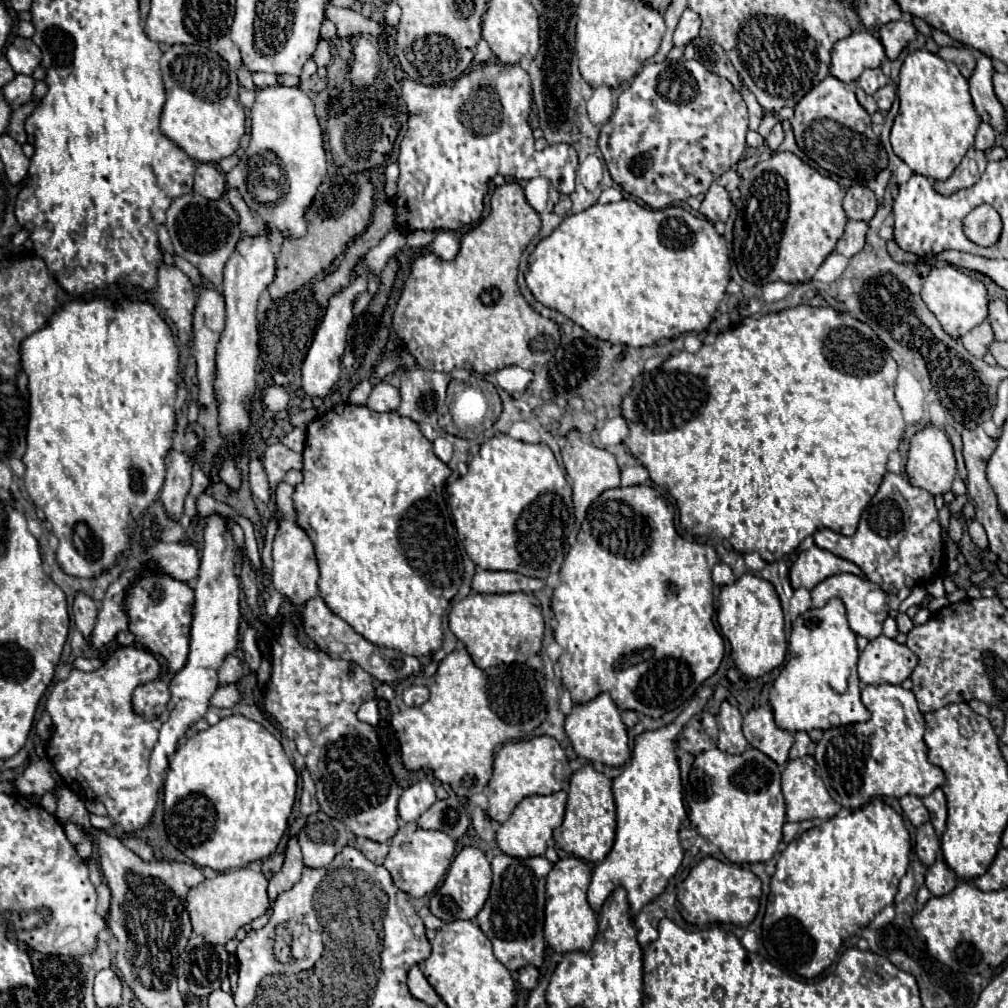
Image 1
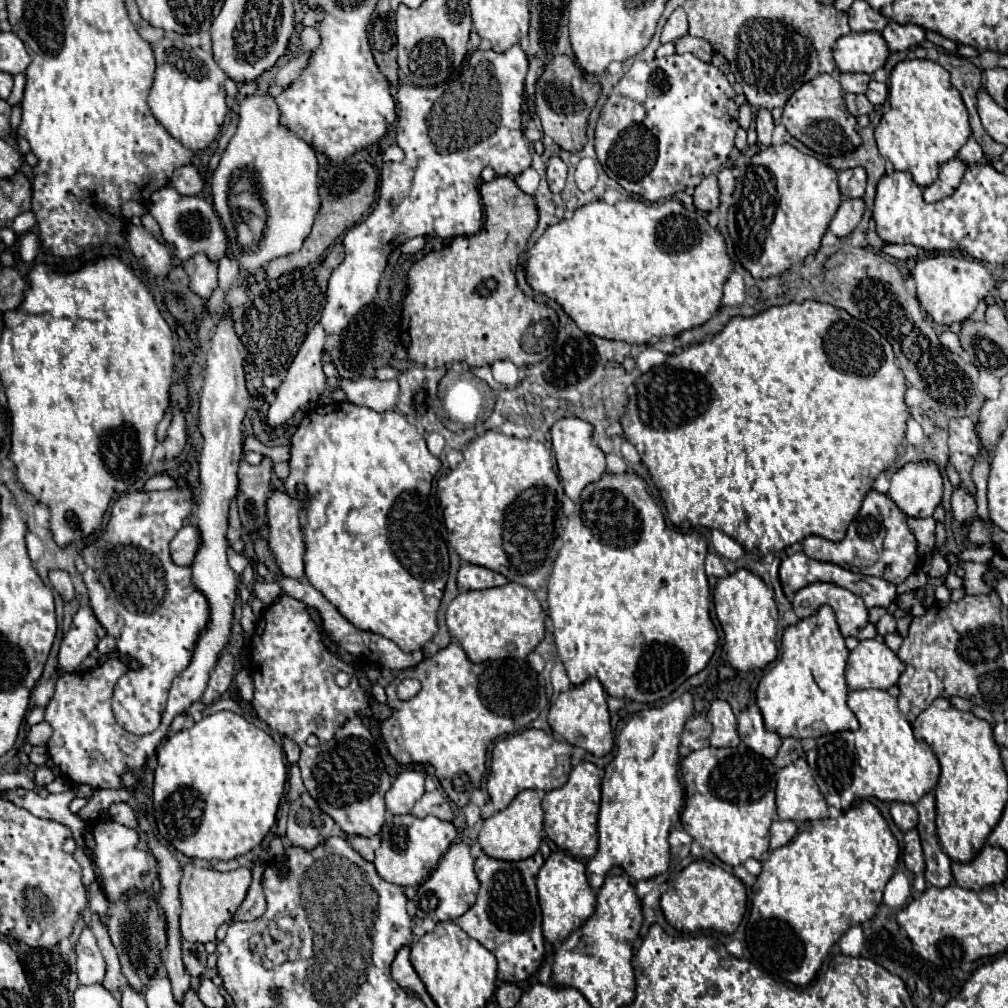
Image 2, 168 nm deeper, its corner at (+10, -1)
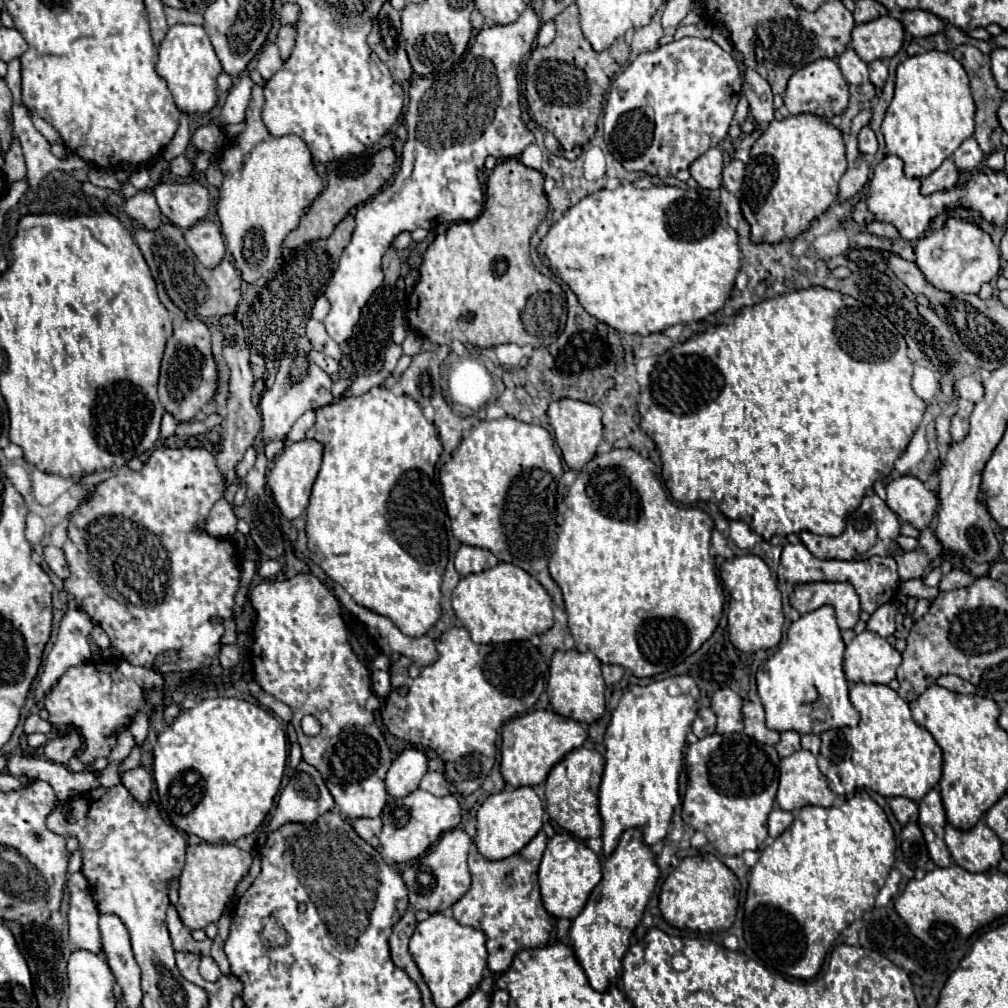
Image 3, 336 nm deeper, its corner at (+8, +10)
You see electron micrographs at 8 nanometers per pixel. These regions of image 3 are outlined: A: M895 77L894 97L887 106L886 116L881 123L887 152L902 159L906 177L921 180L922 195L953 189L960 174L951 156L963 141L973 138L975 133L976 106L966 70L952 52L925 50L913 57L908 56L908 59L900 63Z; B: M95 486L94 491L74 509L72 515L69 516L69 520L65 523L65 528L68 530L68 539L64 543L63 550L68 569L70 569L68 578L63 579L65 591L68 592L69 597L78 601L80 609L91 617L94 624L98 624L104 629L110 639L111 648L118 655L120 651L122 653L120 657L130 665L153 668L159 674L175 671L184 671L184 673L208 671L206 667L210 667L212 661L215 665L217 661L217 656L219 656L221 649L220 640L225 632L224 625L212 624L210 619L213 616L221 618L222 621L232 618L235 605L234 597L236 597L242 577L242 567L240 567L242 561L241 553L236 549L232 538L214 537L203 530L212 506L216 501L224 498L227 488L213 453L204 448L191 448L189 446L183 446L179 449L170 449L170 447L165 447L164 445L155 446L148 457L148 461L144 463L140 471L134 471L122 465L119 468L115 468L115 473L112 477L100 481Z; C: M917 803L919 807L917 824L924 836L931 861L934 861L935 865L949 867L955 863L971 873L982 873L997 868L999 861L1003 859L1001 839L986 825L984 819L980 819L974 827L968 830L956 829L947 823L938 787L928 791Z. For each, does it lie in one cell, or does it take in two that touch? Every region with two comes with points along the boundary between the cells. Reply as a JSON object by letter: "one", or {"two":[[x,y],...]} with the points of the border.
{"A":{"two":[[950,158],[946,158],[921,180]]},"B":"one","C":{"two":[[946,821],[943,839],[954,862]]}}

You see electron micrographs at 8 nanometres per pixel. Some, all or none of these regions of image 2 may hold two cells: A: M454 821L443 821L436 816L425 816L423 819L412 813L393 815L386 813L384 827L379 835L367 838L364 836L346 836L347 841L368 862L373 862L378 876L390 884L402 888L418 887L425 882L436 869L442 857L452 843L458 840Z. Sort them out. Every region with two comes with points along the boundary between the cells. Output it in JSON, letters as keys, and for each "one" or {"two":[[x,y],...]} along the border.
{"A":{"two":[[379,835],[380,844],[374,852],[373,861]]}}

